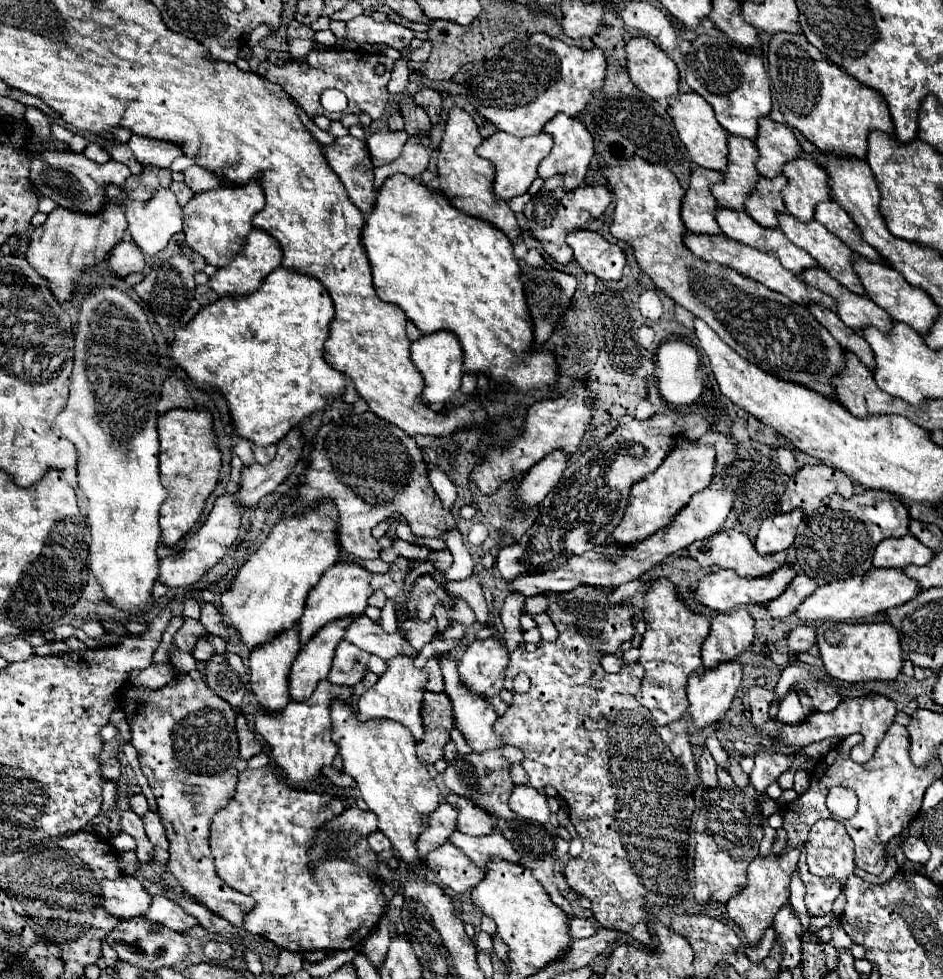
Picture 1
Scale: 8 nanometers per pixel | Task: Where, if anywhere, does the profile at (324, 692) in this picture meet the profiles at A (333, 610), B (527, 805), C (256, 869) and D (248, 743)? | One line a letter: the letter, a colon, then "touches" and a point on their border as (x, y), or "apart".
A: apart
B: apart
C: touches (287, 782)
D: touches (259, 737)

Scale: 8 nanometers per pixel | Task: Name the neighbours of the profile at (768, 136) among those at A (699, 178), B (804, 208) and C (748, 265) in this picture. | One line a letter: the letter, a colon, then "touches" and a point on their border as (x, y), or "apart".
A: apart
B: touches (790, 160)
C: apart

